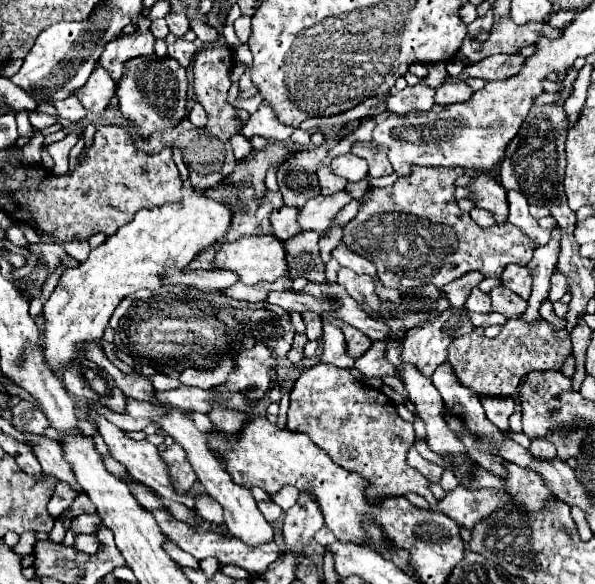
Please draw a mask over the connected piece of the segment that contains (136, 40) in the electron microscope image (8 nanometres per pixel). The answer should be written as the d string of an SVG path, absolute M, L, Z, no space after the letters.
M132 18L132 24L136 24L136 32L132 34L120 34L114 40L106 42L104 52L100 56L100 66L112 74L112 80L120 78L122 64L134 56L154 54L154 36L150 32L150 22L146 18Z

